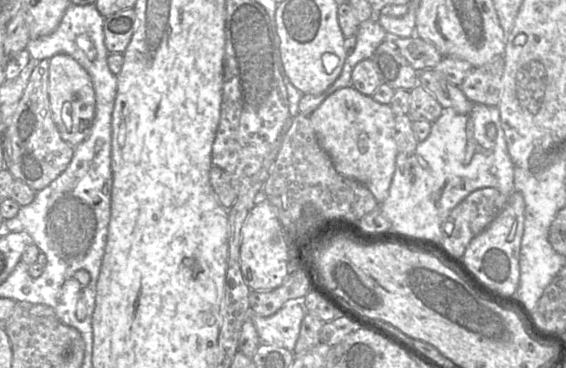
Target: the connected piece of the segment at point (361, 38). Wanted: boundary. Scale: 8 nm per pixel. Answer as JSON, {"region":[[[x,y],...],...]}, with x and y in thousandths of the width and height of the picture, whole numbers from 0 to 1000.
{"region":[[[652,52],[636,63],[629,90],[625,139],[613,149],[604,193],[594,220],[572,250],[574,264],[601,239],[622,234],[620,201],[631,171],[657,158],[666,128],[686,101],[684,87],[670,60]]]}

